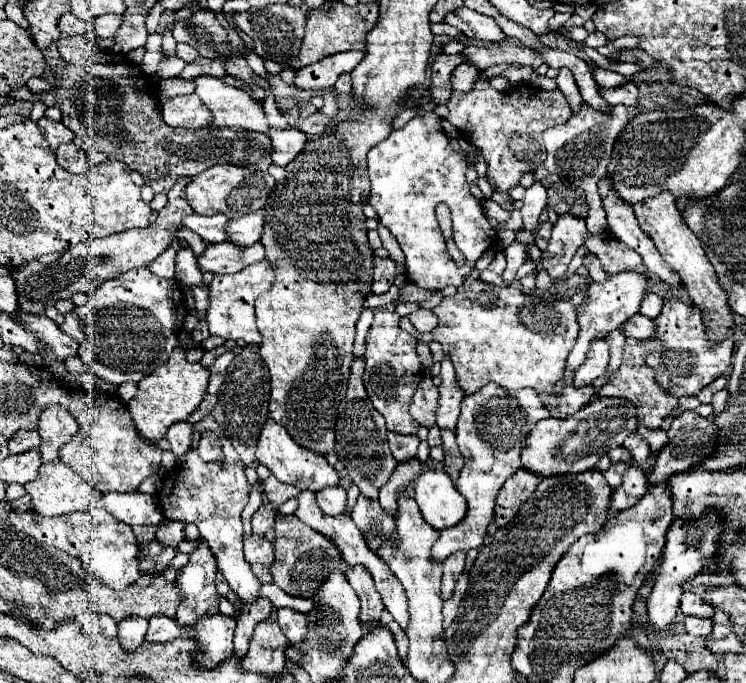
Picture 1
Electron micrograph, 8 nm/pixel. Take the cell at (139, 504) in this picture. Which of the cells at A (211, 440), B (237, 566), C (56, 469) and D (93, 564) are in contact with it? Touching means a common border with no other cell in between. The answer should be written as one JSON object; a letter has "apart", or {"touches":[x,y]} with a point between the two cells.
{"A":"apart","B":{"touches":[160,506]},"C":{"touches":[99,500]},"D":{"touches":[115,517]}}

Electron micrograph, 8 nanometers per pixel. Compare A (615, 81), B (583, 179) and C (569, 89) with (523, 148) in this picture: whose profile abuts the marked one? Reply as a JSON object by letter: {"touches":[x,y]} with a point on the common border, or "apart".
{"A":"apart","B":{"touches":[544,145]},"C":{"touches":[565,99]}}

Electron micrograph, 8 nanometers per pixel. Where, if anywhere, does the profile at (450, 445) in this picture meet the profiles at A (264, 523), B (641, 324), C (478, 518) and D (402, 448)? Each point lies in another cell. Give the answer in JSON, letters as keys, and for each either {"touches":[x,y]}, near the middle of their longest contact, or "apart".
{"A":"apart","B":"apart","C":{"touches":[461,455]},"D":"apart"}

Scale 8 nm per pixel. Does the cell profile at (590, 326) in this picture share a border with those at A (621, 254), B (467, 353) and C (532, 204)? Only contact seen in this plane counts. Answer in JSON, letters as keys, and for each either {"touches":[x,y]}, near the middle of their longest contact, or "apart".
{"A":{"touches":[621,271]},"B":{"touches":[574,345]},"C":"apart"}

